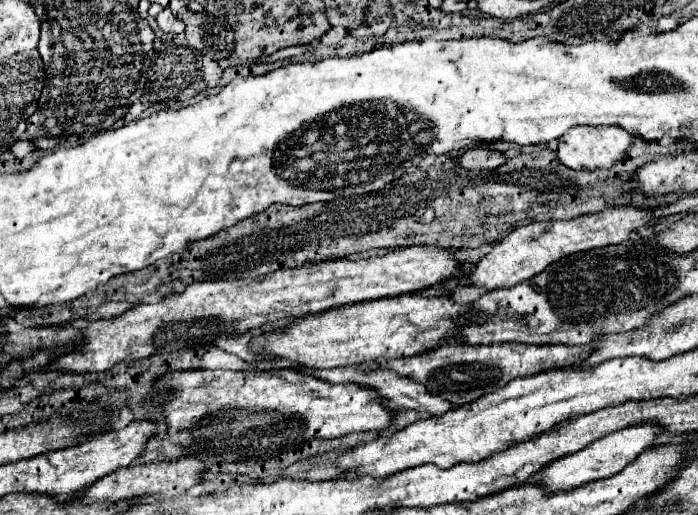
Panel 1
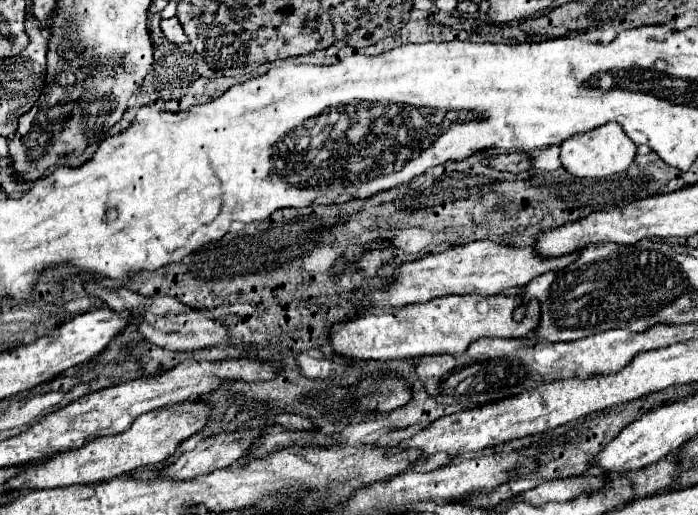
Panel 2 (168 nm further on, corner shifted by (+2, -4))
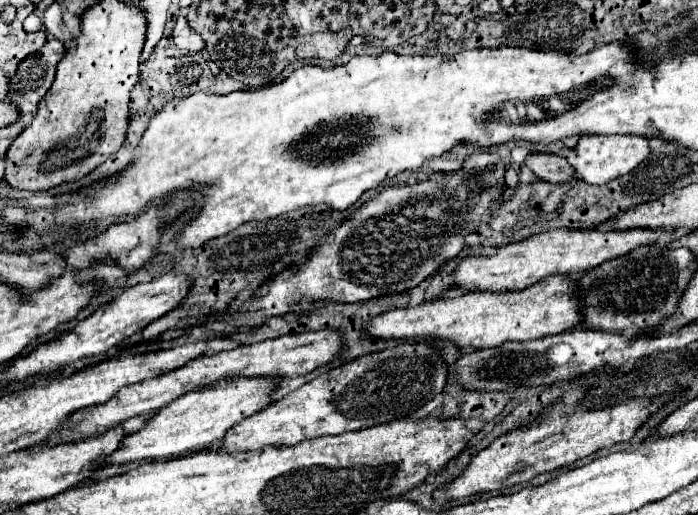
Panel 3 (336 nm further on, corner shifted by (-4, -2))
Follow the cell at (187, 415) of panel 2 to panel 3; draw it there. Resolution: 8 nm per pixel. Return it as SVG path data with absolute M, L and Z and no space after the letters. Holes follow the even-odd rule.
M276 378L262 380L220 380L212 386L206 386L198 392L188 392L172 404L160 408L138 432L128 434L120 448L114 450L106 460L108 466L122 466L144 460L166 460L174 456L182 456L190 450L206 448L208 444L220 440L226 430L230 430L240 420L250 414L266 408L270 404L270 396L278 386Z

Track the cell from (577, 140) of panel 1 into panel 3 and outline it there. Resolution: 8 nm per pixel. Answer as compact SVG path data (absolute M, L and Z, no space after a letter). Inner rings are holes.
M616 134L616 136L582 136L578 144L566 156L568 164L576 170L578 178L588 184L604 184L612 178L632 172L650 152L648 140L632 134Z

